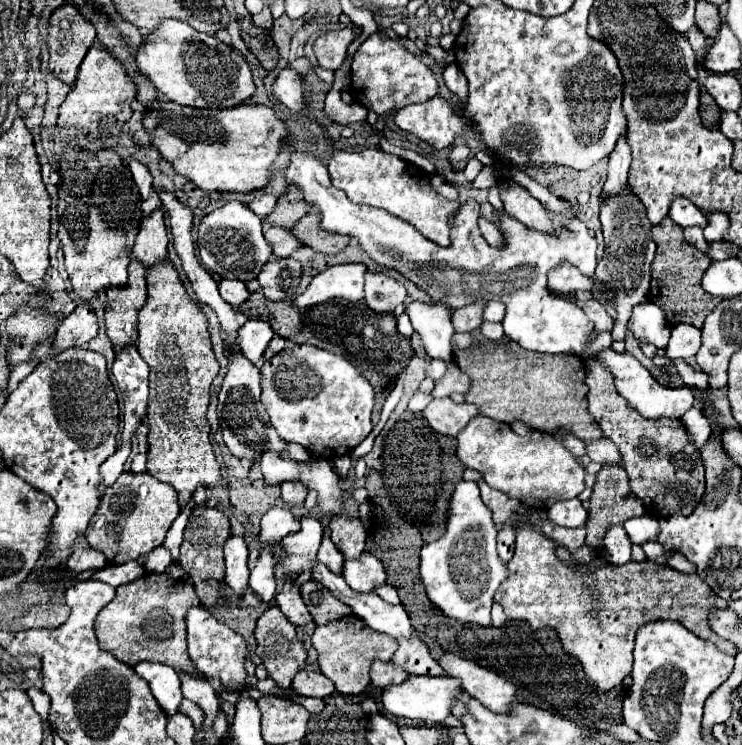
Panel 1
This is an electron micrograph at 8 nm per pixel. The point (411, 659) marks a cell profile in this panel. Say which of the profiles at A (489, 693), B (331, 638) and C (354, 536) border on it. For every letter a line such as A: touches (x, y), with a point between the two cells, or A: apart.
A: touches (441, 667)
B: touches (395, 650)
C: apart

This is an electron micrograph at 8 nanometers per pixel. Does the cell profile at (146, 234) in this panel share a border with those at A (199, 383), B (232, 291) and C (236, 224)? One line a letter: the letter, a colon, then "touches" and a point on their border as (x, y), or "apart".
A: touches (156, 265)
B: apart
C: apart

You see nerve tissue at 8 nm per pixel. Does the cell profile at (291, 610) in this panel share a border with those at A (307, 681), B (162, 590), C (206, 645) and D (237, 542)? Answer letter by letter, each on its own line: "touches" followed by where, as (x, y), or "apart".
A: apart
B: apart
C: apart
D: apart

